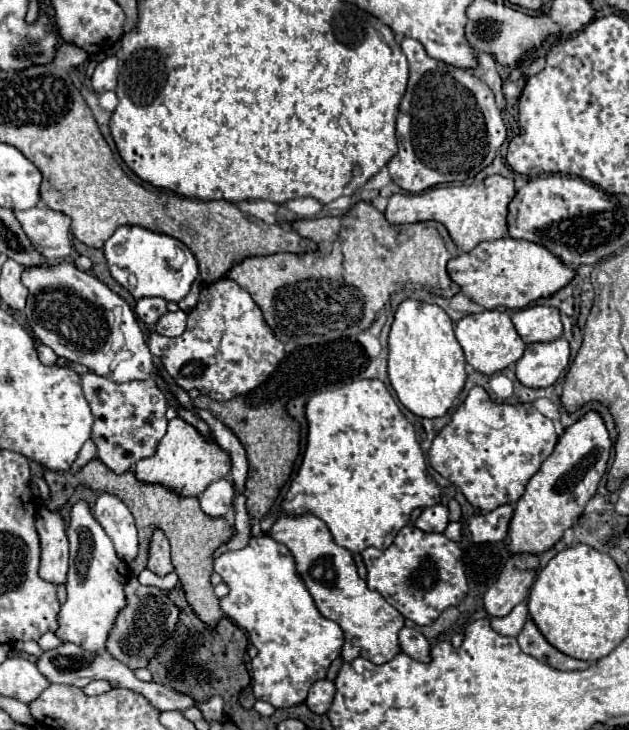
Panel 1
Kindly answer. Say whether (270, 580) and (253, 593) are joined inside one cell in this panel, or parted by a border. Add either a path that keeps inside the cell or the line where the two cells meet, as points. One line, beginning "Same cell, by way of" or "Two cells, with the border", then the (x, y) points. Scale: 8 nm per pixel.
Same cell, by way of (261, 587)

